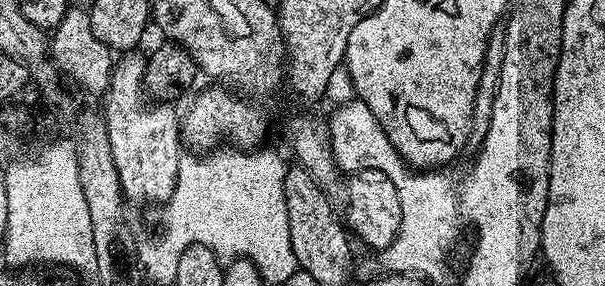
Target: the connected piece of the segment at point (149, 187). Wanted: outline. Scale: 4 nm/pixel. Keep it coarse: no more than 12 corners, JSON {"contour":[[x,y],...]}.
{"contour":[[146,57],[113,62],[104,94],[112,159],[127,202],[172,195],[180,113],[151,103]]}

